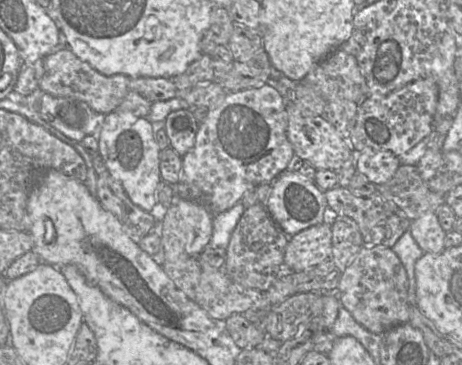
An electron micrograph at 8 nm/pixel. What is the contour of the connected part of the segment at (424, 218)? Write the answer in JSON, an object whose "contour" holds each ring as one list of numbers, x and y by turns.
{"contour":[[427,211,411,221,410,231,424,253,439,254,446,249,446,232,440,226,435,211]]}

